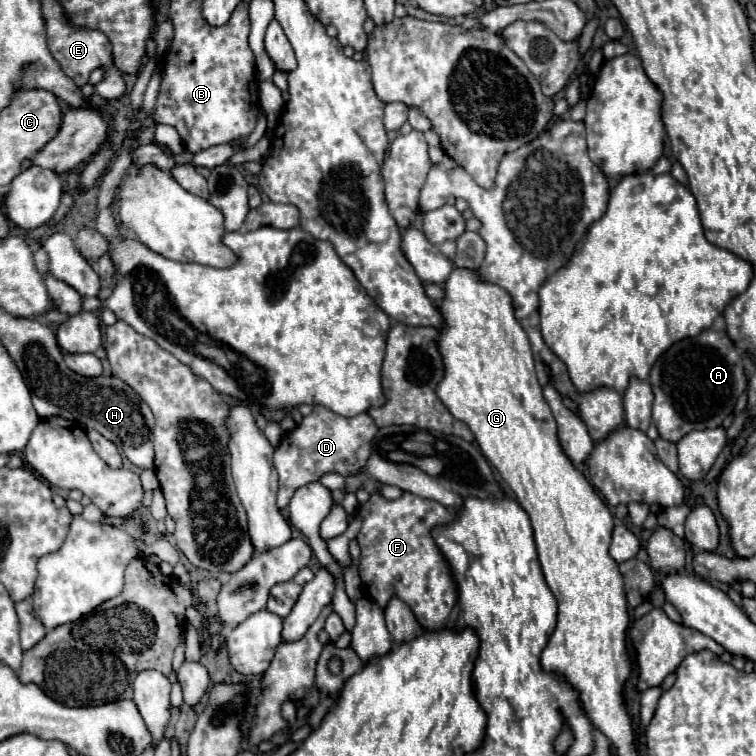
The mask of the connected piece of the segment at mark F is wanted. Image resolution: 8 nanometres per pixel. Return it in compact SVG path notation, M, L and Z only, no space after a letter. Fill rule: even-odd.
M372 492L368 502L360 504L354 516L362 520L356 540L360 546L358 574L364 594L382 610L390 598L396 596L406 602L426 630L442 630L458 596L450 568L430 536L430 530L438 524L452 522L452 510L410 492L404 492L396 500L386 500L380 492Z

